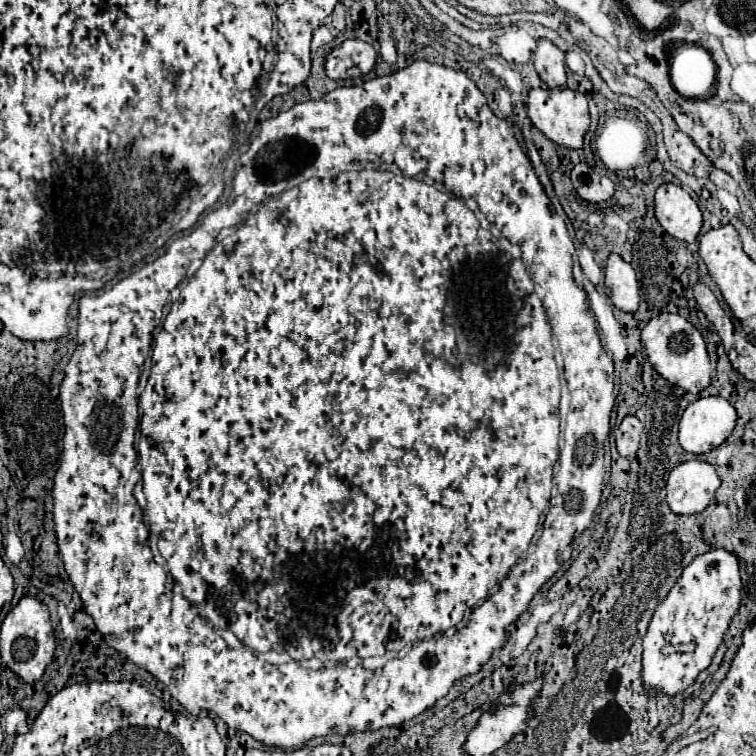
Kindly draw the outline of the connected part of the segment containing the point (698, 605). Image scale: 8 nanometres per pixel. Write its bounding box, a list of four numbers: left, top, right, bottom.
[642,550,740,696]

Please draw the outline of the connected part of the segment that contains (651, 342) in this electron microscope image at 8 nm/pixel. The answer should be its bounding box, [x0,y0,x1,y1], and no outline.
[642,314,712,394]

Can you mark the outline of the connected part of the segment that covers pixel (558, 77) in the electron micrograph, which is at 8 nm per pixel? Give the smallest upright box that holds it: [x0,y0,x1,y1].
[534,40,566,88]

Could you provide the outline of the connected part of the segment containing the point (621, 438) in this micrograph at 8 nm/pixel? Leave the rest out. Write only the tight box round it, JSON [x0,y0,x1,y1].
[614,416,642,456]

